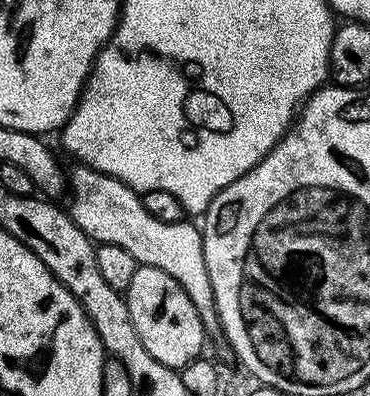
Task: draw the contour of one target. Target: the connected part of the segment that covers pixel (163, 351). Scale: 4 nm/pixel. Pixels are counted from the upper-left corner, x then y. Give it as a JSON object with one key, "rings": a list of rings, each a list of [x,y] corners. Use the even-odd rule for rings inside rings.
{"rings":[[[142,264],[135,270],[135,278],[131,278],[131,286],[123,295],[135,334],[139,334],[143,346],[147,346],[147,354],[151,354],[155,362],[180,370],[202,355],[201,347],[207,339],[205,327],[191,298],[187,298],[183,286],[179,286],[171,274],[163,274],[163,270]]]}

